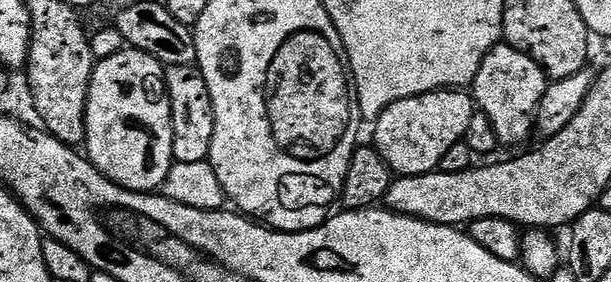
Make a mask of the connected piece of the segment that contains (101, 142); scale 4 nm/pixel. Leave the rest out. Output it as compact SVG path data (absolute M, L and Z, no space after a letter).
M126 46L125 50L114 53L112 57L96 60L85 110L85 138L87 148L89 147L89 162L94 163L113 183L126 187L128 191L146 193L153 193L161 188L175 162L173 118L165 84L165 67L151 53Z

